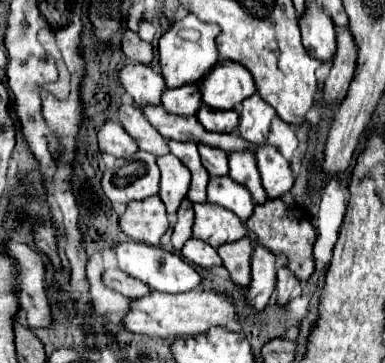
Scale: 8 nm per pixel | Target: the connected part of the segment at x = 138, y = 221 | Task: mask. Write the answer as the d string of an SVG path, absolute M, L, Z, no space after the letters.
M152 196L140 202L130 202L126 212L120 216L120 228L136 242L158 246L160 236L168 230L168 218L162 200Z

